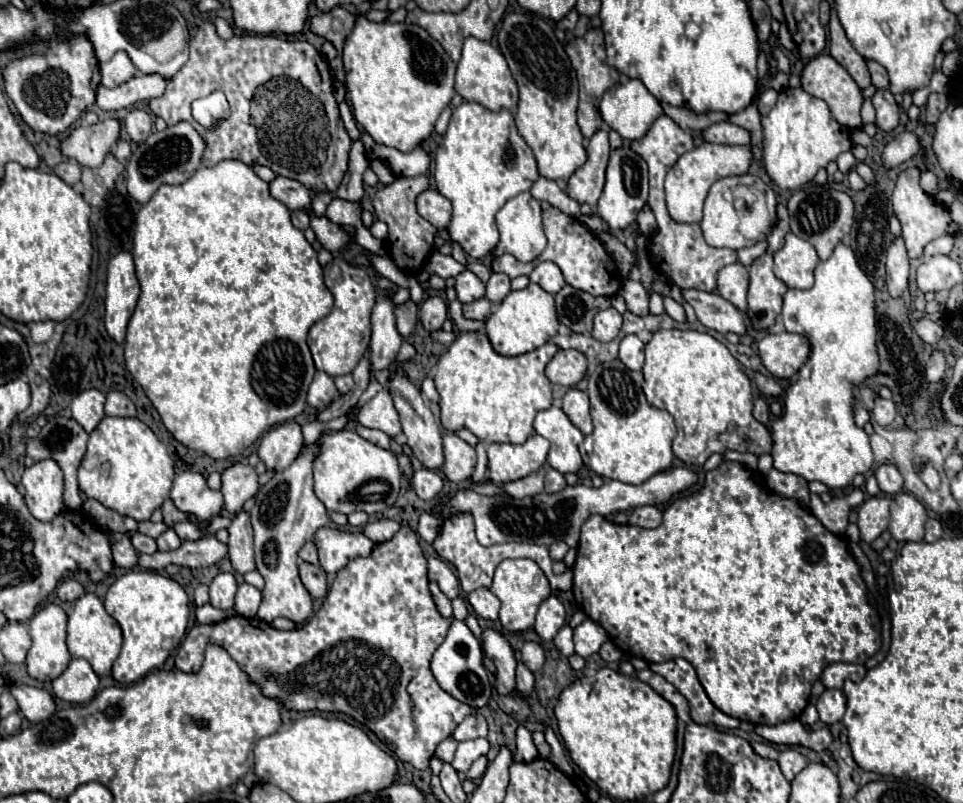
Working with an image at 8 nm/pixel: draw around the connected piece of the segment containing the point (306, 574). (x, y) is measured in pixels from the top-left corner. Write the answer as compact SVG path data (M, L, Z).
M300 563L300 579L304 583L304 587L308 589L308 593L318 599L324 597L328 591L328 581L326 581L326 571L320 565L312 565L312 563Z

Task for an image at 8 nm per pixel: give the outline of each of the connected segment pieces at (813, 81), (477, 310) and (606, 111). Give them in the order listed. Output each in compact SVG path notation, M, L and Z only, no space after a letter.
M824 53L818 55L818 57L812 59L810 63L806 63L806 67L804 67L800 79L802 79L802 89L804 89L808 95L818 97L818 99L824 99L824 101L828 103L834 121L838 121L840 125L850 127L850 129L858 129L858 127L860 127L860 129L862 129L864 133L868 133L870 137L876 135L878 129L876 129L874 123L868 123L868 125L862 123L860 107L862 107L862 103L864 103L864 97L862 97L860 87L856 85L856 81L852 79L852 75L850 75L836 59L832 59L830 55L824 55Z
M486 297L464 305L464 317L466 319L480 319L480 321L484 321L490 313L492 313L492 303Z
M628 79L604 93L600 113L604 123L618 131L622 139L634 141L646 135L650 123L662 115L662 107L640 79Z

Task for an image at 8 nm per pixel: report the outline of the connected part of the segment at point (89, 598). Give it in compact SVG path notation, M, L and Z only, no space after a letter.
M84 593L76 605L74 611L68 617L68 635L66 635L68 651L72 657L86 659L96 675L108 675L114 659L120 653L122 647L122 629L120 625L104 611L104 603L94 593Z

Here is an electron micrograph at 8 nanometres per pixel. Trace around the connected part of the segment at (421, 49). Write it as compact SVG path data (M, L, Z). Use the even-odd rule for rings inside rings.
M360 15L344 41L342 61L354 119L376 143L402 153L430 137L438 115L454 97L454 61L426 29L412 23L374 23Z

